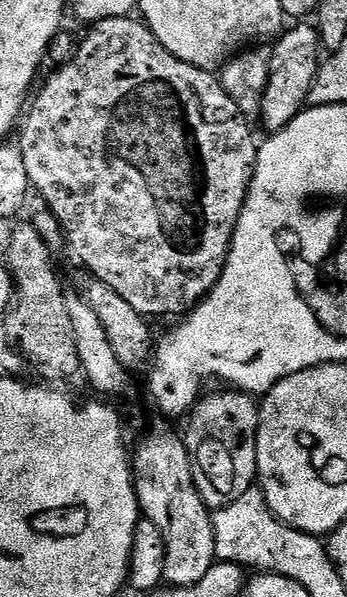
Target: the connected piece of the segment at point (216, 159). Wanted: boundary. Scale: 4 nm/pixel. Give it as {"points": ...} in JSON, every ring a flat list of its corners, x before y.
{"points":[[129,16,111,17,109,20,94,23,88,29,90,32,86,34,85,41,76,47,71,59,56,69,58,72,42,88,37,101,36,98,32,101,24,121,25,129,24,124,20,129,22,132,19,147,22,150,23,162,26,163,27,178,32,191,45,198,44,205,60,221,67,244,69,240,74,254,93,271,92,279,102,280,107,286,111,286,111,290,115,290,115,294,119,294,123,302,135,306,137,313,143,317,181,318,192,312,221,278,225,259,229,257,233,232,237,228,253,181,259,144,258,141,253,141,253,132,245,121,248,119,212,71,196,68,175,58,158,42,148,24,140,19,133,19]]}

